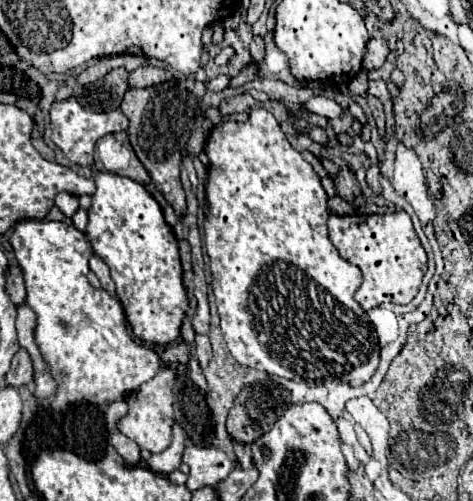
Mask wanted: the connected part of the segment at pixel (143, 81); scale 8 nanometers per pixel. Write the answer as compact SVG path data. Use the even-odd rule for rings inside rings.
M142 66L130 72L130 78L128 78L132 88L148 88L148 86L156 86L168 80L172 80L172 72L164 68L156 68L156 66Z

